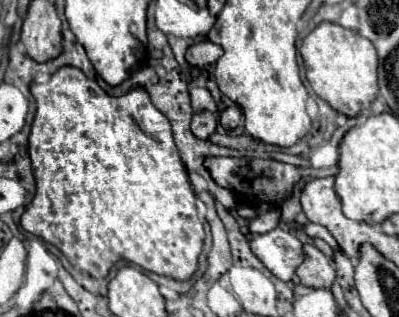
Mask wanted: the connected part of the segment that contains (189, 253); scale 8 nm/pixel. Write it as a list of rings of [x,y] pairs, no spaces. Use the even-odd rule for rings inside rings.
[[[61,67],[57,73],[51,75],[51,79],[47,83],[43,83],[43,85],[33,83],[31,93],[37,101],[37,113],[35,113],[35,121],[33,121],[31,135],[29,135],[29,157],[31,157],[35,179],[37,179],[37,193],[35,193],[33,201],[27,205],[25,213],[21,215],[21,227],[27,233],[41,237],[45,243],[55,245],[69,259],[69,263],[75,269],[85,271],[95,279],[105,279],[109,275],[111,267],[121,259],[125,259],[133,265],[139,265],[145,271],[165,275],[165,277],[171,277],[177,281],[191,279],[191,275],[197,271],[199,255],[203,251],[205,229],[203,229],[201,221],[197,219],[195,193],[191,189],[187,169],[179,159],[177,147],[173,145],[173,133],[169,129],[169,121],[165,121],[165,115],[159,109],[155,109],[155,105],[149,101],[149,95],[145,93],[145,89],[135,87],[133,91],[129,91],[123,97],[109,97],[93,79],[87,79],[81,69]]]

